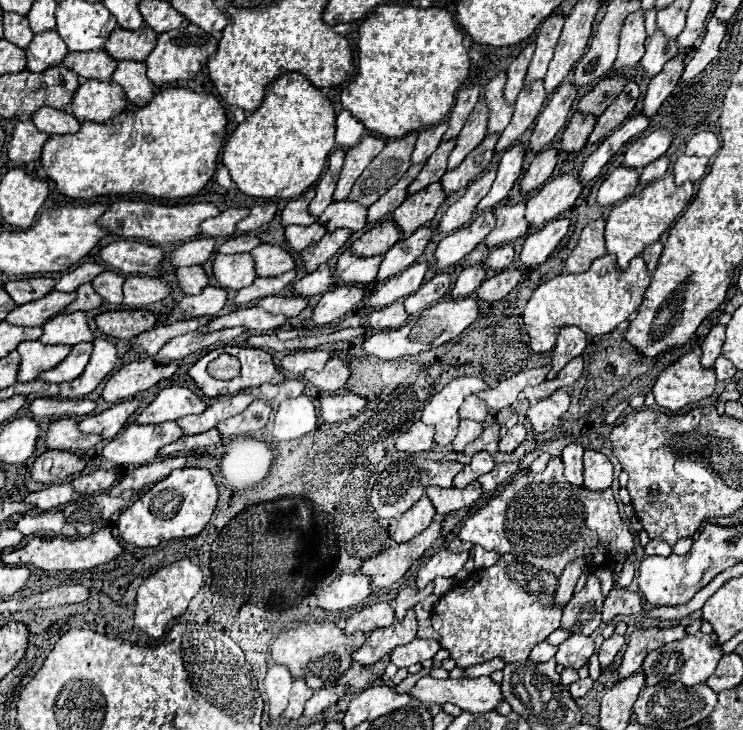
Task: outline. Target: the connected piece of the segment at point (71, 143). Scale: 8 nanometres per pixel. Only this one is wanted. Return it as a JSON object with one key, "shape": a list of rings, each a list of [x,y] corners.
{"shape":[[[166,88],[160,90],[150,104],[146,104],[144,108],[138,110],[126,110],[120,116],[116,116],[110,122],[104,124],[96,124],[96,122],[82,122],[82,128],[78,134],[64,134],[64,136],[50,136],[48,142],[44,144],[44,152],[42,152],[42,166],[46,168],[48,176],[56,182],[56,188],[70,196],[70,198],[78,198],[78,200],[88,200],[88,198],[96,198],[96,196],[120,196],[120,194],[150,194],[156,198],[186,198],[186,196],[194,196],[196,192],[200,192],[208,180],[214,176],[216,172],[216,160],[218,154],[224,146],[226,140],[226,126],[228,126],[228,118],[226,118],[226,110],[220,104],[220,100],[214,94],[200,94],[188,88]]]}

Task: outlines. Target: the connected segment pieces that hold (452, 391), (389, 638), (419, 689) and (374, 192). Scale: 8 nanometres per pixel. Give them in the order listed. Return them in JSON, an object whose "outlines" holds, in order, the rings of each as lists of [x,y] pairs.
{"outlines":[[[[464,376],[452,380],[448,386],[444,386],[438,394],[432,396],[432,400],[426,404],[422,412],[422,422],[432,424],[436,428],[434,440],[442,446],[450,444],[456,438],[458,432],[458,408],[466,400],[466,396],[476,394],[478,390],[486,390],[488,384],[482,378],[476,376]]],[[[408,610],[408,614],[404,616],[402,622],[396,622],[388,628],[374,630],[366,638],[364,646],[352,654],[352,660],[358,664],[364,664],[364,666],[376,664],[384,654],[390,654],[396,646],[412,642],[416,638],[416,628],[418,628],[416,614],[414,614],[414,610]]],[[[424,676],[416,682],[410,694],[428,704],[450,702],[474,714],[492,712],[504,702],[500,684],[494,682],[490,676],[458,678],[458,680],[452,678],[438,680],[432,676]]],[[[416,132],[386,140],[384,150],[368,164],[368,168],[354,182],[348,200],[362,204],[364,208],[380,200],[390,186],[394,186],[410,168],[410,154],[416,144]]]]}

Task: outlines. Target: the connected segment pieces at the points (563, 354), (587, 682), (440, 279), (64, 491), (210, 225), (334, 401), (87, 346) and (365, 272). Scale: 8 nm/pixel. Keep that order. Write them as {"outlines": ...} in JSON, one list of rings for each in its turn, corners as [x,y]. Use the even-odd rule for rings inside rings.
{"outlines":[[[[564,326],[560,328],[556,348],[552,352],[552,370],[548,378],[554,378],[572,358],[580,356],[586,348],[586,334],[578,326]]],[[[584,678],[584,680],[576,680],[574,684],[570,684],[570,694],[572,694],[572,698],[580,698],[580,696],[584,696],[590,688],[592,688],[592,678]]],[[[436,274],[432,280],[428,280],[426,284],[422,284],[422,288],[414,294],[410,294],[404,300],[404,308],[408,314],[418,314],[422,310],[426,310],[428,306],[440,302],[446,292],[450,288],[450,276],[448,274]]],[[[66,482],[66,484],[54,484],[54,486],[48,486],[44,490],[38,490],[38,492],[32,492],[24,498],[24,502],[36,506],[38,510],[52,510],[52,508],[60,508],[64,504],[68,504],[70,500],[74,500],[78,494],[74,492],[74,488]]],[[[226,208],[214,218],[206,218],[200,224],[200,232],[204,236],[218,236],[218,238],[228,238],[236,232],[236,224],[248,214],[248,208]]],[[[330,394],[320,400],[320,416],[318,424],[336,424],[354,418],[360,408],[366,406],[366,398],[360,398],[356,394]]],[[[90,342],[74,344],[70,354],[56,368],[50,368],[48,372],[42,372],[38,378],[44,380],[44,382],[54,382],[54,384],[74,380],[86,368],[90,354],[92,354],[92,344]]],[[[348,250],[338,256],[334,274],[340,284],[346,286],[356,286],[364,284],[368,286],[370,282],[376,280],[376,268],[380,264],[380,256],[370,256],[370,258],[358,258],[352,256]]]]}

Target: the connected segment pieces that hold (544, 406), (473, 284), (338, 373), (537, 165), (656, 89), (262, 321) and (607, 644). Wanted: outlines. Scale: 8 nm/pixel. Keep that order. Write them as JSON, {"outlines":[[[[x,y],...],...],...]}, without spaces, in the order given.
{"outlines":[[[[556,390],[552,398],[546,398],[536,406],[530,406],[528,418],[532,422],[532,430],[536,434],[548,432],[554,426],[554,422],[568,410],[568,406],[570,406],[570,396],[564,390]]],[[[468,266],[468,268],[464,268],[460,272],[460,276],[458,276],[458,280],[454,282],[452,298],[460,300],[460,298],[466,298],[466,296],[472,296],[482,286],[484,280],[486,280],[484,266]]],[[[332,358],[324,366],[324,370],[320,370],[320,372],[306,372],[302,378],[308,384],[312,384],[314,388],[322,390],[322,392],[336,392],[336,390],[344,388],[348,376],[350,376],[348,366],[340,358]]],[[[542,150],[536,154],[534,162],[530,164],[530,168],[526,170],[522,182],[520,182],[520,190],[524,194],[540,188],[552,174],[556,166],[556,150]]],[[[678,54],[676,58],[668,60],[668,64],[664,64],[662,72],[656,74],[650,84],[648,84],[648,90],[646,90],[646,96],[644,96],[644,108],[642,108],[642,116],[646,116],[648,120],[654,118],[654,114],[658,112],[658,108],[662,106],[662,102],[672,94],[672,90],[676,88],[680,76],[682,76],[682,70],[684,70],[684,64],[682,64],[684,56]]],[[[250,306],[250,308],[240,308],[236,312],[212,318],[200,330],[202,332],[214,332],[214,330],[222,330],[222,328],[242,326],[242,328],[248,328],[252,332],[268,332],[268,330],[274,330],[274,328],[282,326],[284,322],[286,322],[286,316],[272,316],[258,306]]],[[[612,634],[608,640],[604,640],[604,644],[602,644],[600,650],[598,650],[602,670],[612,664],[612,660],[614,660],[614,656],[620,652],[622,644],[624,644],[624,636],[618,636],[618,634]]]]}

